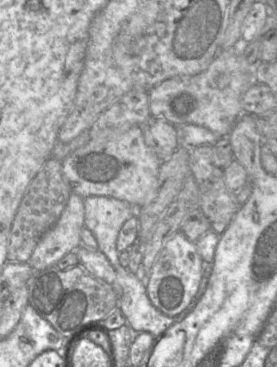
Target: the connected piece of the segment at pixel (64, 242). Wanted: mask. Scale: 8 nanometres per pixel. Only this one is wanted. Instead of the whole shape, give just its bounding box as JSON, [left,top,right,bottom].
[28,192,84,271]

